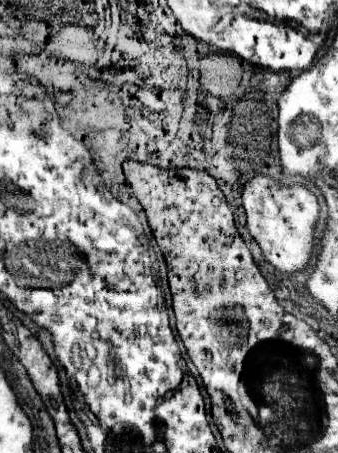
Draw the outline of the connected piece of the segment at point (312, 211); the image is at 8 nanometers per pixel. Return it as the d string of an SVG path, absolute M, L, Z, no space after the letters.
M255 176L243 186L243 206L247 212L247 230L261 246L265 258L277 270L289 276L305 272L317 250L315 240L319 220L317 196L303 184L283 186L273 178Z

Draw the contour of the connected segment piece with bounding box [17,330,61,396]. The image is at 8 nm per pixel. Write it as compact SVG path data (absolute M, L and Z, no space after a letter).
M23 330L23 338L19 334L19 346L17 356L19 362L27 368L27 374L39 392L39 396L61 396L59 392L59 376L55 366L51 364L47 352L41 348L41 344L31 336L31 342L27 338L29 334Z

